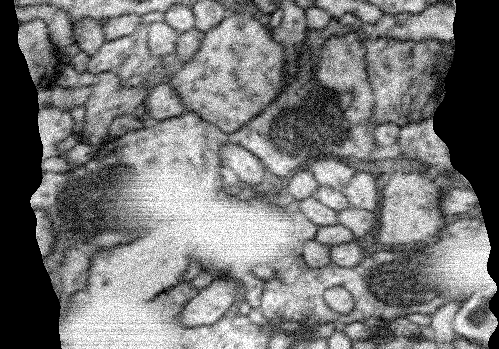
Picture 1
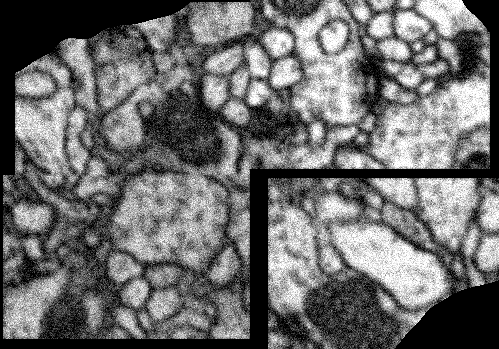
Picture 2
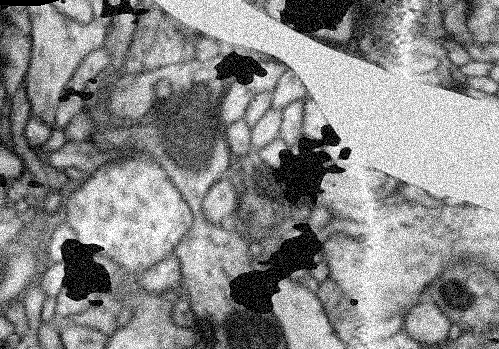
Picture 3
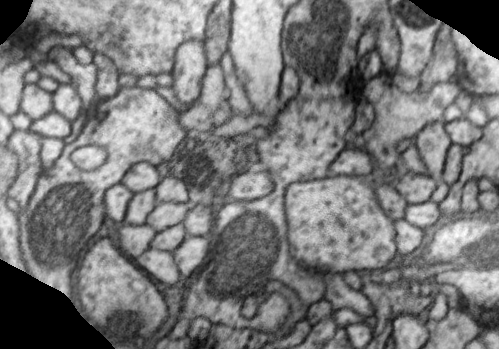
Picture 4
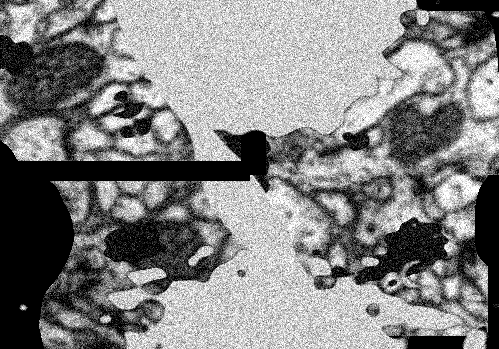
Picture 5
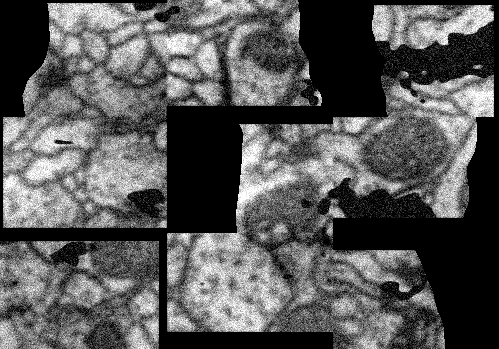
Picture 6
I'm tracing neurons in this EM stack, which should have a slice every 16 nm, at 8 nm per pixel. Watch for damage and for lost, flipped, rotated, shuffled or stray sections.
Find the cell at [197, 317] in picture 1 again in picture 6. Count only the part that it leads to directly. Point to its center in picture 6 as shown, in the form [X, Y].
[52, 167]

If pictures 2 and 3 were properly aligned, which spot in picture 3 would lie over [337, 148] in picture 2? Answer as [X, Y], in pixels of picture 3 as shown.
[335, 234]

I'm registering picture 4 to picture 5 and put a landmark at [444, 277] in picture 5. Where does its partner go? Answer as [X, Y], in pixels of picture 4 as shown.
[464, 114]

